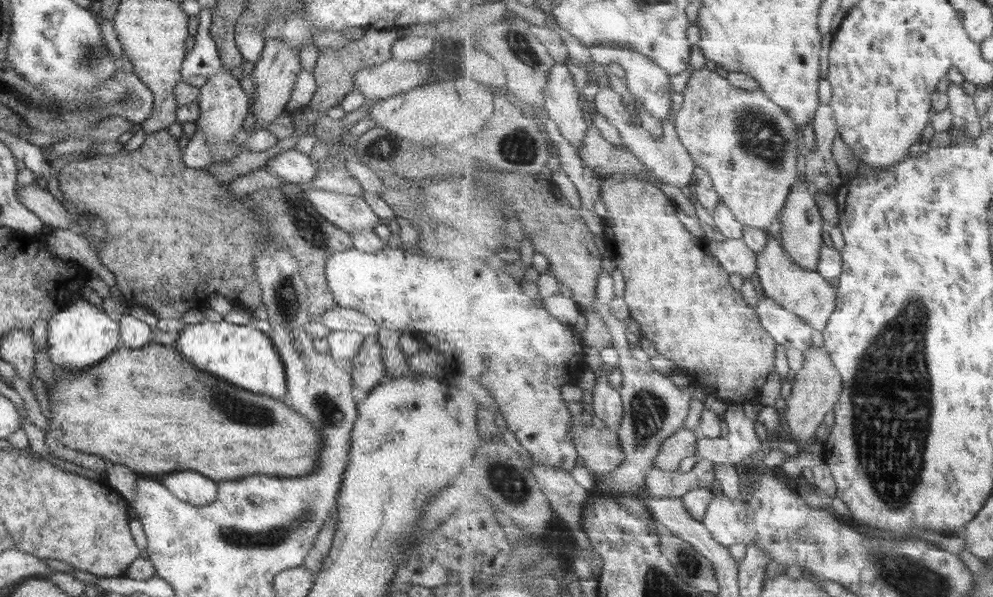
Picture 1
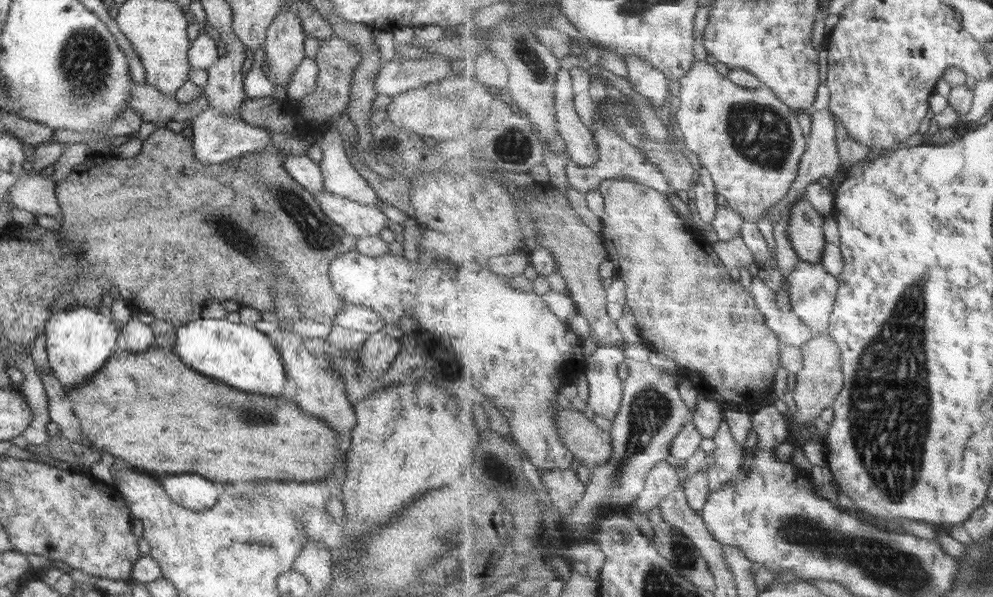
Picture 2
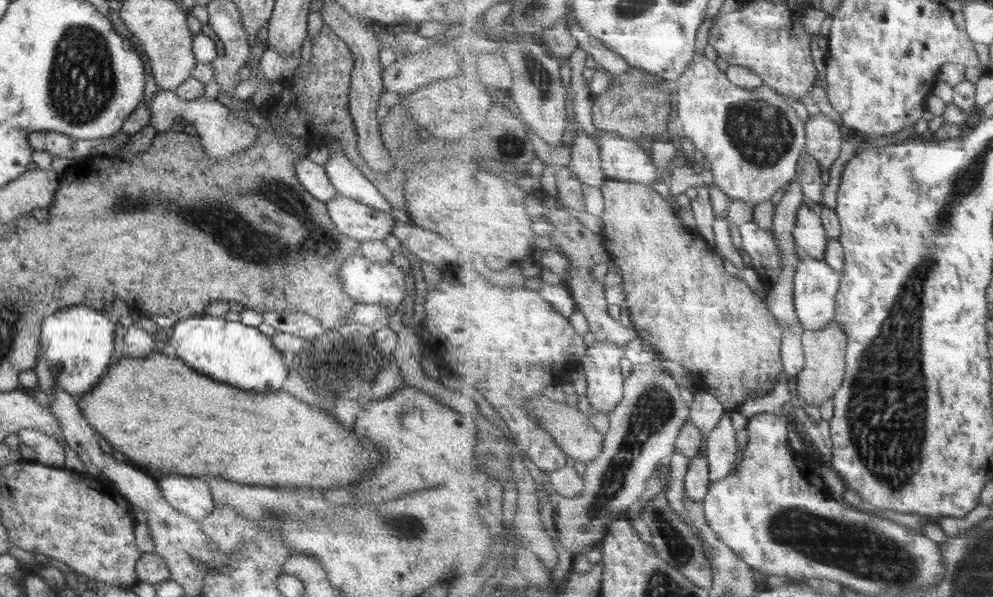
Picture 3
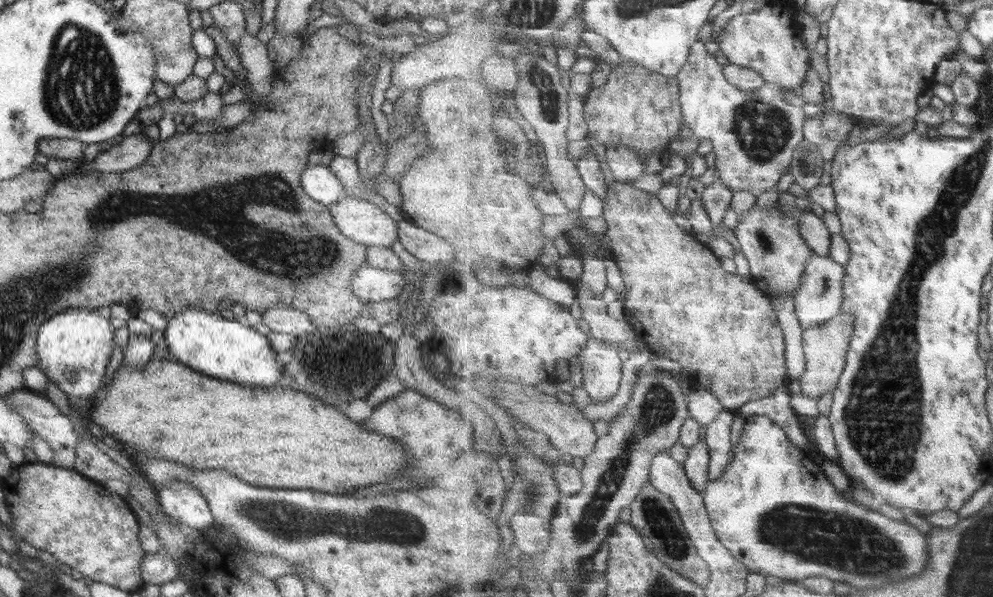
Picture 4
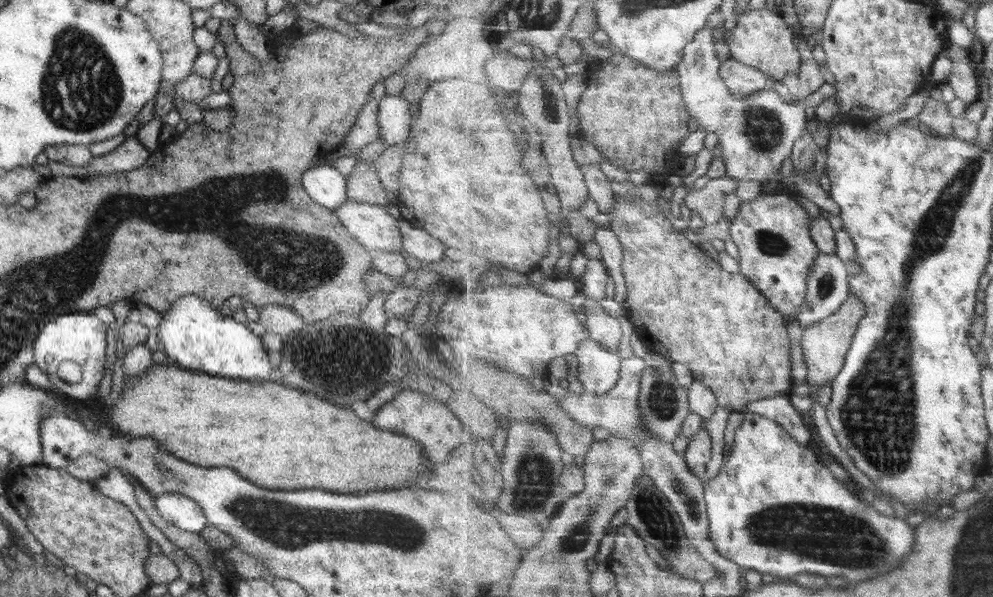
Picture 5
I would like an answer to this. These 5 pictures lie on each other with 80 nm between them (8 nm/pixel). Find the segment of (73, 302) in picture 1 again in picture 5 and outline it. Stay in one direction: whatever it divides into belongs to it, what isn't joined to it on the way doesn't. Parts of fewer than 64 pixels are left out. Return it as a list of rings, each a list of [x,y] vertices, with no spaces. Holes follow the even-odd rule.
[[[79,311],[58,316],[40,328],[32,344],[34,364],[47,375],[52,391],[63,392],[79,400],[96,398],[97,388],[103,375],[103,362],[105,362],[105,328],[103,322],[97,319],[92,312]],[[65,361],[79,365],[81,371],[79,382],[67,383],[57,377],[55,373],[57,365]]]

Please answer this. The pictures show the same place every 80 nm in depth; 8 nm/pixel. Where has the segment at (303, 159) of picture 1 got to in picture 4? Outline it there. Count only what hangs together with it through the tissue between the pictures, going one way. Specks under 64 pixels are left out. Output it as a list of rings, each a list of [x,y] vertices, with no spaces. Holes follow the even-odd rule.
[[[305,164],[305,168],[300,174],[300,183],[309,198],[326,207],[330,207],[339,198],[345,196],[341,184],[333,176],[329,167],[319,164]]]

